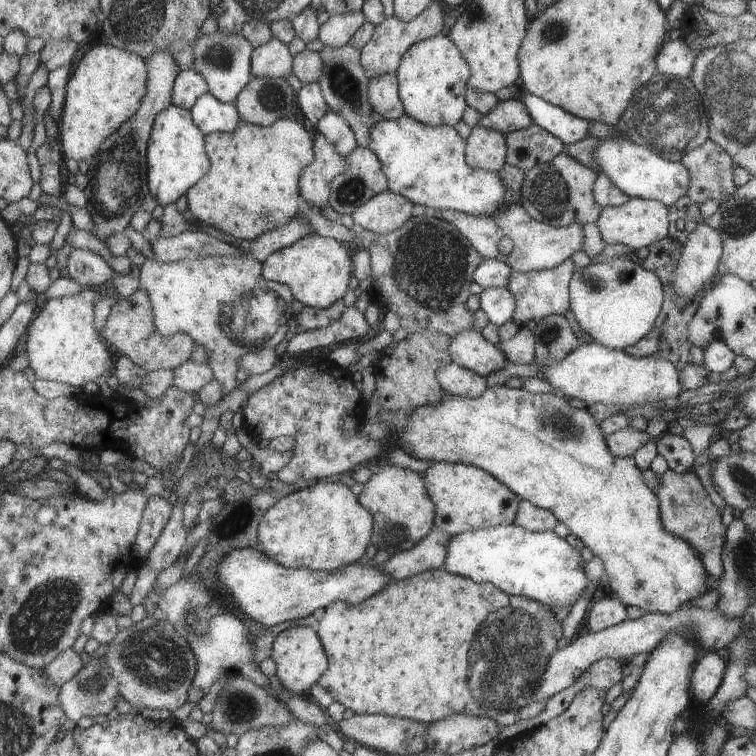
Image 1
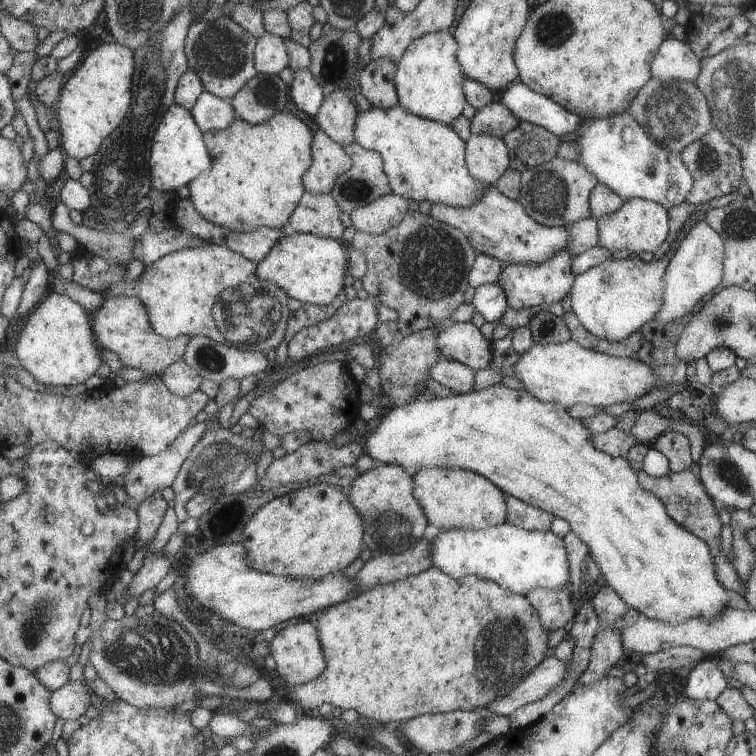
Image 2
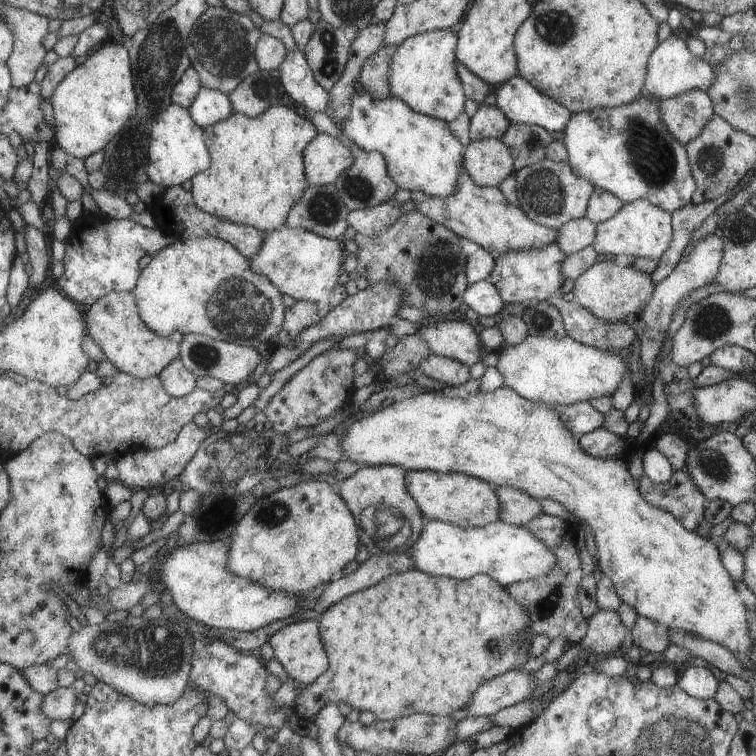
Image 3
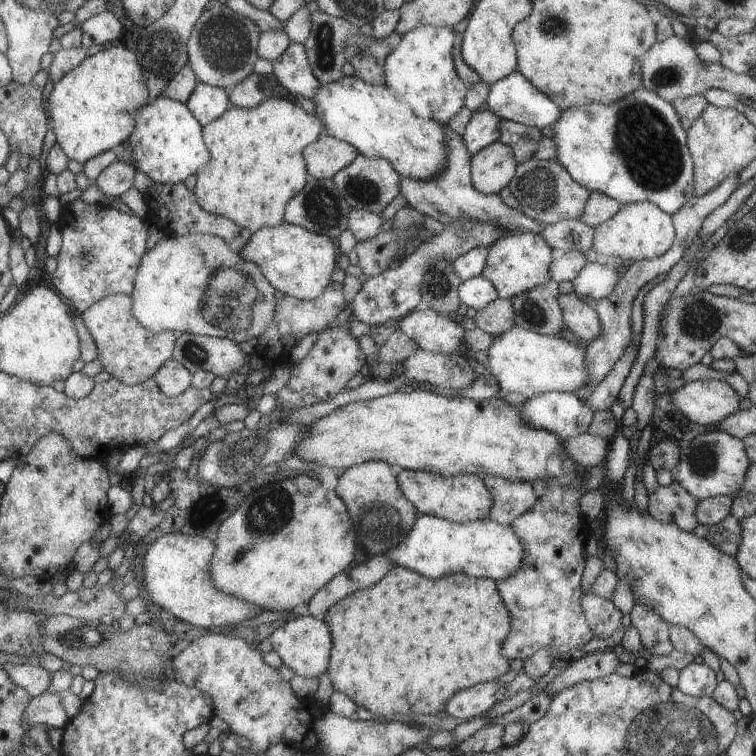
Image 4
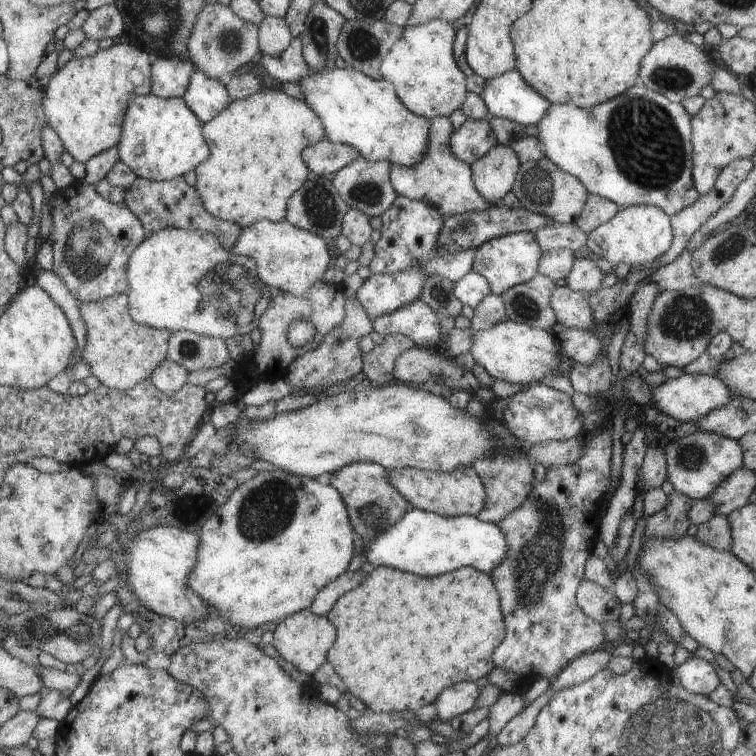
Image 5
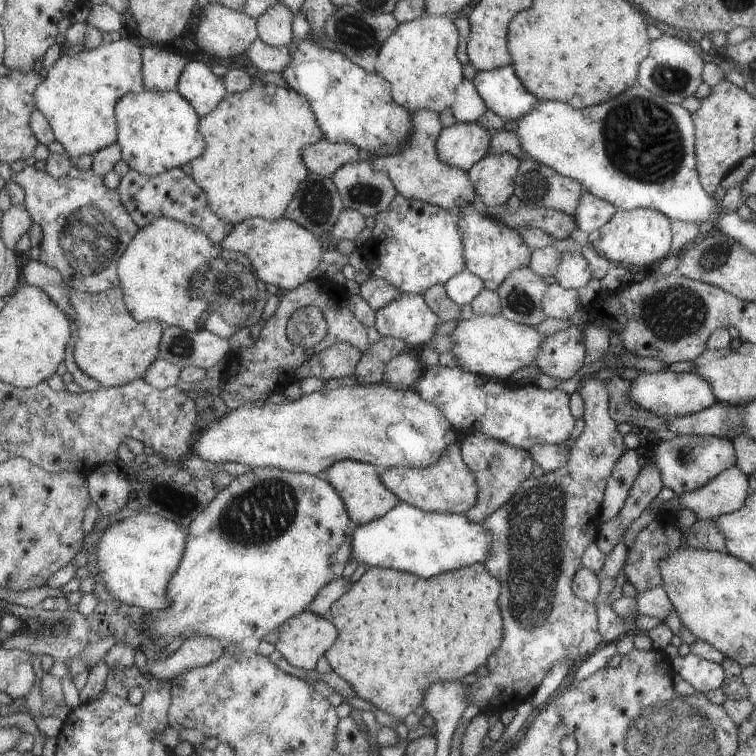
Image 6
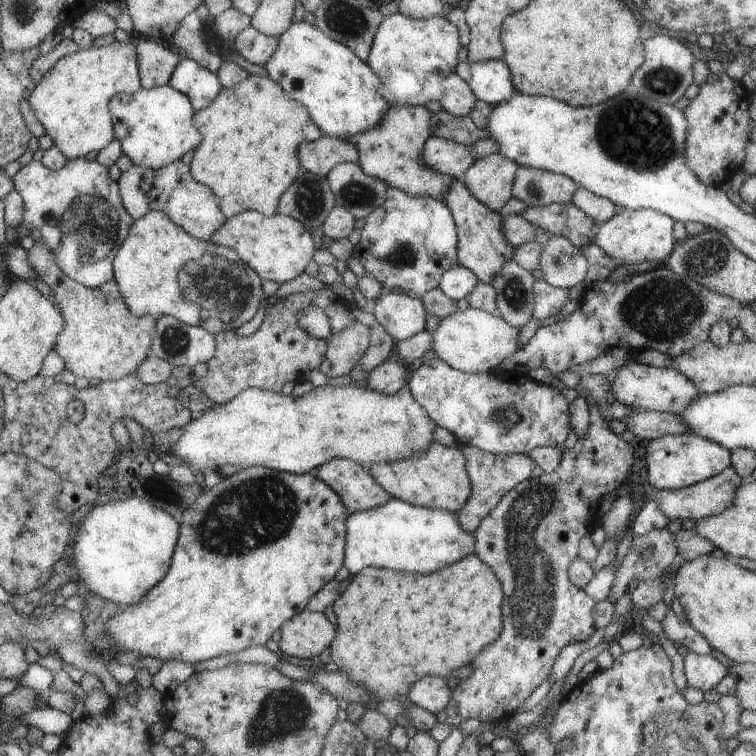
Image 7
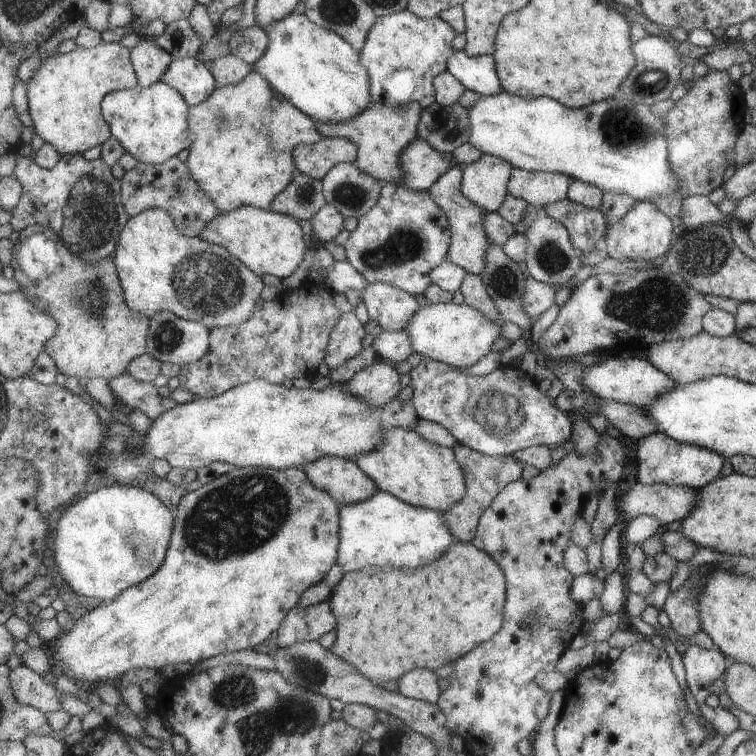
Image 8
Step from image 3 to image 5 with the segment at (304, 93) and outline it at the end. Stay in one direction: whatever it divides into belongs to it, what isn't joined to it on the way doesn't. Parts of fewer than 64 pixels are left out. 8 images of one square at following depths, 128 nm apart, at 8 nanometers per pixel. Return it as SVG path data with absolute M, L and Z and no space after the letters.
M292 36L290 44L281 54L269 56L259 53L256 59L259 60L259 66L280 84L297 84L301 76L309 74L301 48L299 36Z

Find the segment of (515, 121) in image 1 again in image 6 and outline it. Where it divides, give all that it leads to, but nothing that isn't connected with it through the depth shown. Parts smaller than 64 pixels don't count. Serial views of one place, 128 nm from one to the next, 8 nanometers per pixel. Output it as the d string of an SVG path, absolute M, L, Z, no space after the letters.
M456 122L442 128L435 148L442 162L466 171L488 154L491 137L490 132L477 122Z

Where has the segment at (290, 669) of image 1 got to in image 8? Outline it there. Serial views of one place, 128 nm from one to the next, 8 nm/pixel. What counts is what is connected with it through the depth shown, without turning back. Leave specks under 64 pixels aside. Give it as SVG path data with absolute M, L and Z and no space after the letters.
M327 600L309 607L295 605L275 630L277 638L274 643L285 647L296 641L316 641L331 630L334 630L334 614Z

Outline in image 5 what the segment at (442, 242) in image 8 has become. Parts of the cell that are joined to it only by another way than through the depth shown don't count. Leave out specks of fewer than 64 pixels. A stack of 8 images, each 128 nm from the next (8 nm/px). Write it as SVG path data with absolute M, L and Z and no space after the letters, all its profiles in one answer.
M398 195L390 208L380 214L380 217L380 238L374 242L374 254L368 266L371 273L393 274L417 266L425 278L439 276L454 283L473 270L474 249L445 252L443 248L439 248L438 236L445 218L430 203Z

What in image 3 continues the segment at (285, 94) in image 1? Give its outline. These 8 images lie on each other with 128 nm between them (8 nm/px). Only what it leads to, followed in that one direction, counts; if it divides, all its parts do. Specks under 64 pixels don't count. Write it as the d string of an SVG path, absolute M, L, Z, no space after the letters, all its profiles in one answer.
M259 69L245 76L229 94L233 112L255 118L275 104L279 82L271 77L269 71Z

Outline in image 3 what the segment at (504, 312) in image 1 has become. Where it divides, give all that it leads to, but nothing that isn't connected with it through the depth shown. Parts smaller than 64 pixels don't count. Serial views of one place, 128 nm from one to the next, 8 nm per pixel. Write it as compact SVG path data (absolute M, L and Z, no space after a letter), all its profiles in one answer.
M488 279L474 282L467 286L465 292L466 306L469 306L479 317L493 316L504 306L498 289Z

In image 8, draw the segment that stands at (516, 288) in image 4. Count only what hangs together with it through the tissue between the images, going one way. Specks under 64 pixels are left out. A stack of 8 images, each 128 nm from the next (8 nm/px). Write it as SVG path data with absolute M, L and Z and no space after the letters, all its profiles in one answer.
M452 165L427 192L449 222L451 242L445 260L454 263L466 273L479 275L485 268L485 252L490 248L482 230L482 217L485 211L463 196L461 192L462 170L460 166Z

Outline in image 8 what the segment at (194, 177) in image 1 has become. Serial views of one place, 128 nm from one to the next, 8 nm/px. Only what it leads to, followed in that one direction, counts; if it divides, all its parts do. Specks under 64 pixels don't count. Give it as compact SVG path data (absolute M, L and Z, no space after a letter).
M160 80L147 87L136 85L105 94L100 103L100 114L109 128L110 137L119 142L124 153L131 154L138 162L153 165L175 157L190 146L194 137L185 132L188 105L178 91Z

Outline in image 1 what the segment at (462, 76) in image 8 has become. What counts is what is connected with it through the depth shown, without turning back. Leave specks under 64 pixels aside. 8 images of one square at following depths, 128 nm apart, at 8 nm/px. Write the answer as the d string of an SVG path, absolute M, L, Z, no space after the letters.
M519 91L517 99L521 100L533 123L559 138L567 146L582 141L590 133L589 121L553 106L546 99L537 98L525 91Z

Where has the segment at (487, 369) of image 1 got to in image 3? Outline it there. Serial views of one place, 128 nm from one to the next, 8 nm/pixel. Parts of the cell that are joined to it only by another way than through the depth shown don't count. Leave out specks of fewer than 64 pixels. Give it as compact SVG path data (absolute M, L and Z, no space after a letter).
M468 320L443 321L421 326L416 333L426 340L433 355L471 366L484 355L479 336L473 327L474 324Z

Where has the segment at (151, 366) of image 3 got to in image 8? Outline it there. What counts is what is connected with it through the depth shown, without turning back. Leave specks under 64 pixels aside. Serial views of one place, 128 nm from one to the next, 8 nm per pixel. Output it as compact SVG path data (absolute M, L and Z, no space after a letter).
M30 225L20 233L20 241L36 233L44 233L60 244L62 268L44 280L32 280L18 266L14 279L39 311L45 311L58 322L58 334L46 343L45 352L54 360L58 371L77 379L102 378L109 381L127 370L131 360L146 351L148 318L126 306L121 280L112 257L101 261L83 261L72 254L57 231L46 225Z

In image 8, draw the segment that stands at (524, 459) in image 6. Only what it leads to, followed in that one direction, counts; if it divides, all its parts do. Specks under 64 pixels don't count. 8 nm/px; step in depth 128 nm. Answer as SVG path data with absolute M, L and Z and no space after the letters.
M458 443L452 448L457 458L459 466L463 471L463 478L465 478L465 494L461 500L449 506L443 514L443 520L450 534L454 540L460 542L470 542L475 535L477 529L478 519L487 510L488 506L494 501L495 496L507 485L510 485L513 480L519 480L519 474L523 470L523 464L519 463L517 459L513 459L511 455L490 456L474 452L465 446Z

